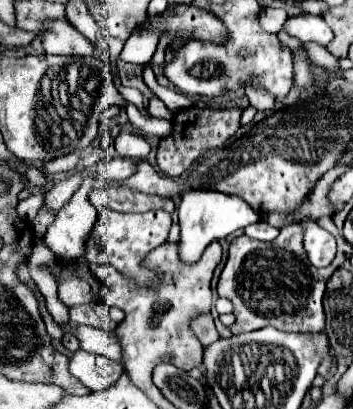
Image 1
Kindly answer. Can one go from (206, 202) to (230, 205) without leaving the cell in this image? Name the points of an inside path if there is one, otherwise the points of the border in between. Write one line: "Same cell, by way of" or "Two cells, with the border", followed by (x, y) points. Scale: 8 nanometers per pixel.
Same cell, by way of (218, 206)

